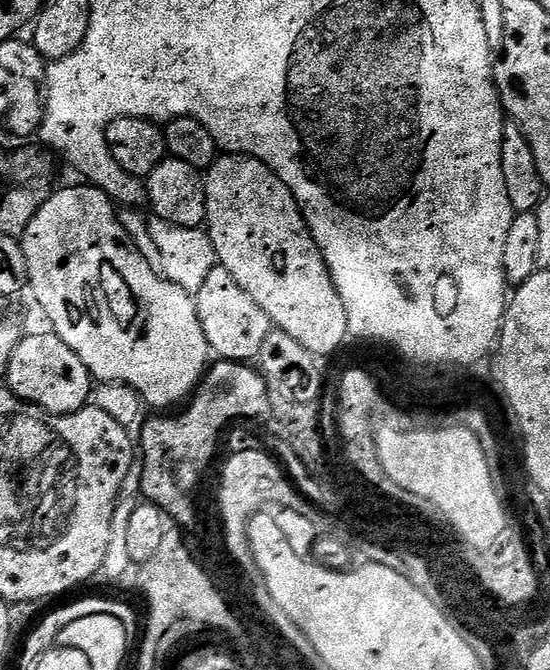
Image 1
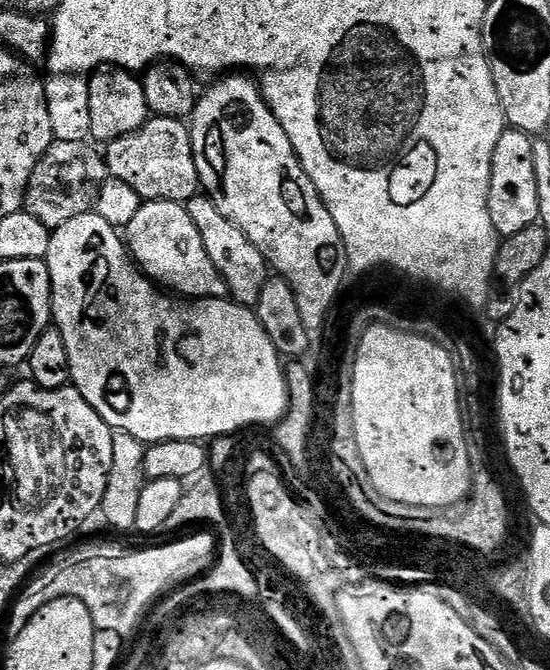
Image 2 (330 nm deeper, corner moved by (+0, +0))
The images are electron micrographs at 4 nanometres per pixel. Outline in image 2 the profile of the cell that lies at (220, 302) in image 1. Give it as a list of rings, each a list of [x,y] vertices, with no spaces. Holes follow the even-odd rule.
[[[197,194],[190,198],[186,205],[190,218],[194,218],[194,226],[198,226],[198,234],[202,234],[202,246],[206,246],[206,254],[210,254],[210,262],[218,266],[218,274],[228,283],[228,296],[237,304],[254,306],[258,303],[258,294],[262,294],[262,286],[268,281],[270,265],[267,258],[254,246],[242,230],[214,206],[207,194]]]

